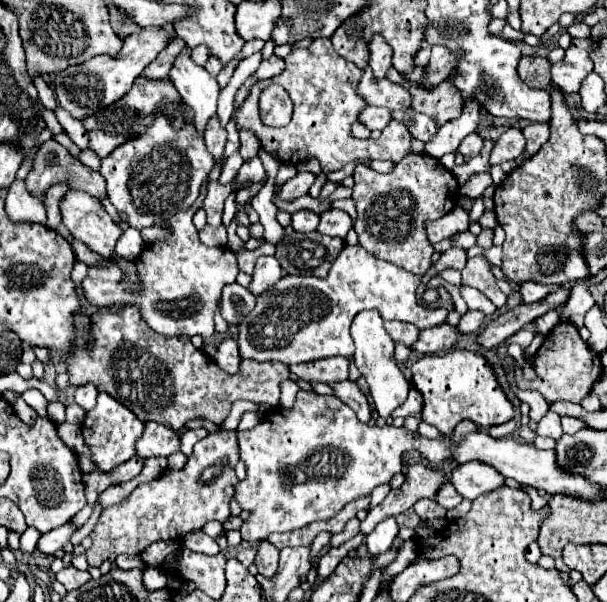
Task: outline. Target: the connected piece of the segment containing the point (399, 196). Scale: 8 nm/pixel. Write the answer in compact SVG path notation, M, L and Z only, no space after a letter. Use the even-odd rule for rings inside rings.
M413 154L413 156L405 156L391 174L381 174L375 172L369 166L357 164L355 172L355 186L353 186L353 200L357 204L357 218L355 218L355 232L359 234L359 244L373 256L393 262L399 268L405 268L417 276L425 276L429 272L429 268L433 266L433 244L427 238L427 230L425 224L427 220L437 220L445 214L449 214L459 200L459 184L455 180L455 176L437 160L431 158L427 154Z

